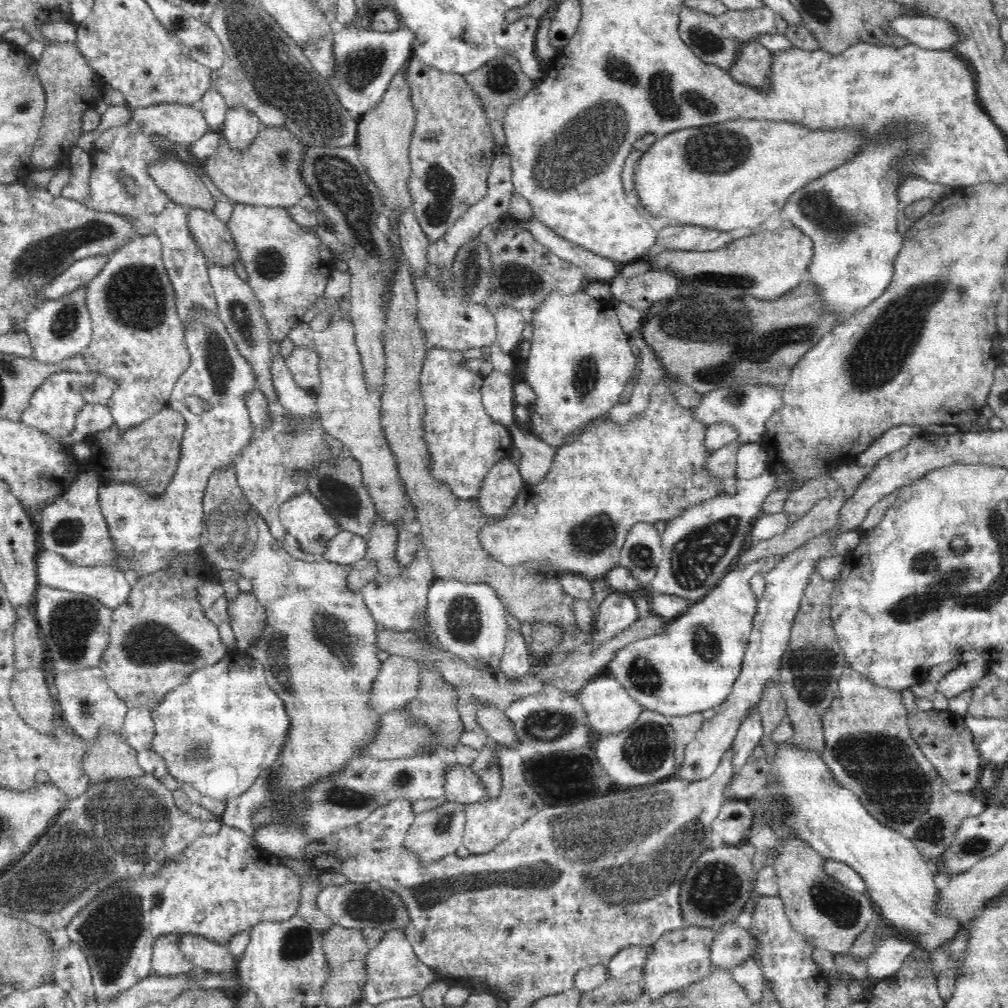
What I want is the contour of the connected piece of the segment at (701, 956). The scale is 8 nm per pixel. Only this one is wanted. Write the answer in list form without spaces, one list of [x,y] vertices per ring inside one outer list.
[[[688,926],[677,931],[666,932],[651,946],[643,966],[644,991],[650,995],[649,1001],[660,1000],[662,996],[696,984],[711,973],[711,946],[718,929],[702,926]]]

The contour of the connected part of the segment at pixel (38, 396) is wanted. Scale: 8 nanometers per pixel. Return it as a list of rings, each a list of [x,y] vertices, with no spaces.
[[[63,370],[48,377],[44,384],[34,392],[28,408],[22,412],[21,421],[27,426],[38,428],[50,437],[68,437],[74,433],[76,418],[87,404],[81,395],[82,389],[91,379],[88,373]]]

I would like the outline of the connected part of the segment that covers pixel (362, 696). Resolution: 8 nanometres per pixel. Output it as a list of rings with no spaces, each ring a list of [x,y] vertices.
[[[234,467],[218,468],[212,473],[206,492],[203,498],[203,518],[201,544],[199,550],[204,554],[204,558],[213,564],[218,570],[232,569],[238,571],[240,576],[248,578],[253,585],[251,590],[257,596],[258,602],[266,609],[266,626],[262,634],[262,639],[248,652],[251,658],[254,658],[259,664],[262,664],[266,674],[266,681],[270,688],[278,694],[278,697],[284,701],[286,713],[289,714],[290,724],[289,731],[287,732],[285,743],[281,746],[278,758],[275,764],[270,766],[267,771],[263,771],[262,777],[270,777],[269,784],[275,788],[275,792],[279,796],[292,796],[292,794],[300,794],[304,792],[304,788],[308,788],[310,784],[318,783],[331,775],[342,773],[346,769],[350,760],[362,757],[362,748],[366,748],[378,734],[380,728],[380,714],[376,713],[371,708],[371,691],[374,680],[379,676],[383,662],[378,660],[379,647],[377,644],[377,630],[375,620],[366,606],[364,597],[360,592],[352,592],[349,589],[348,574],[351,572],[351,565],[338,564],[337,562],[330,562],[328,560],[319,559],[312,562],[306,562],[302,559],[296,560],[290,556],[286,549],[282,546],[279,540],[274,538],[266,521],[258,514],[258,511],[248,503],[242,487],[238,484],[238,475]]]

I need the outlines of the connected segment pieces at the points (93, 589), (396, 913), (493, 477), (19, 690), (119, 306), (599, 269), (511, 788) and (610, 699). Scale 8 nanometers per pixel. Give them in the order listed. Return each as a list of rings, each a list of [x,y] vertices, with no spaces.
[[[38,551],[36,557],[37,580],[52,588],[67,594],[87,595],[99,600],[106,608],[114,610],[128,600],[132,584],[128,582],[123,572],[112,565],[74,566],[64,560],[64,557],[52,551]]]
[[[347,882],[338,886],[325,886],[317,896],[317,905],[321,912],[333,923],[344,928],[382,928],[388,932],[392,929],[403,930],[411,920],[400,895],[376,884]]]
[[[510,457],[500,459],[484,477],[477,501],[484,516],[504,516],[525,485],[519,466]]]
[[[29,669],[14,676],[10,697],[18,715],[42,734],[54,732],[55,704],[42,669]]]
[[[134,235],[132,240],[122,248],[112,253],[108,262],[104,268],[99,272],[98,276],[95,276],[90,284],[87,285],[86,290],[86,302],[88,312],[92,321],[93,335],[90,344],[83,350],[84,360],[88,363],[88,368],[91,372],[96,372],[93,375],[107,376],[115,382],[115,389],[112,396],[107,400],[106,405],[112,413],[115,420],[115,426],[118,426],[121,430],[131,428],[145,420],[148,420],[151,416],[154,416],[158,411],[161,411],[164,407],[168,406],[176,381],[180,378],[180,375],[190,366],[191,354],[186,346],[185,329],[182,326],[181,320],[177,313],[177,304],[174,299],[174,287],[169,279],[165,264],[163,263],[162,245],[158,235]]]
[[[534,218],[516,222],[516,224],[520,224],[524,229],[530,231],[540,244],[549,248],[554,254],[580,267],[592,281],[610,282],[620,272],[619,265],[613,260],[587,251],[578,244],[572,244]]]
[[[489,741],[487,744],[495,745],[495,750],[497,750],[495,753],[500,771],[502,771],[502,786],[497,797],[473,803],[465,814],[463,845],[468,849],[470,855],[490,852],[503,840],[506,840],[515,828],[524,824],[531,816],[545,807],[542,797],[533,786],[527,784],[523,763],[526,756],[523,755],[522,750],[496,744],[496,742]]]
[[[611,676],[595,678],[579,691],[588,726],[597,735],[618,734],[634,724],[642,713],[642,705]]]

